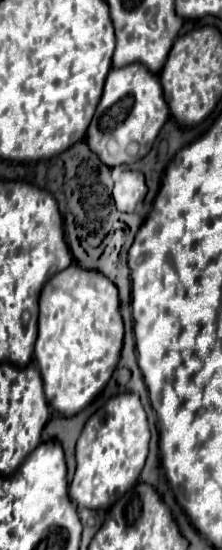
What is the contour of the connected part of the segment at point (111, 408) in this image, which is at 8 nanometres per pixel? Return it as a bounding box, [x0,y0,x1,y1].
[69,393,148,509]

